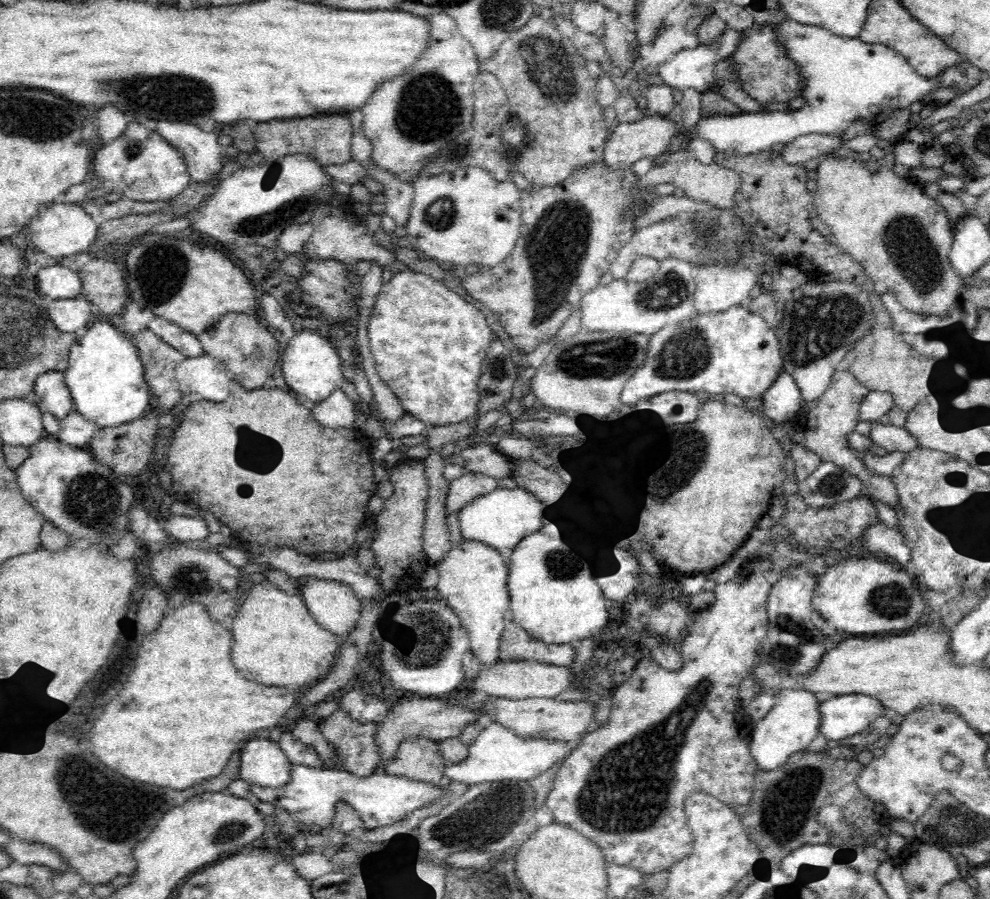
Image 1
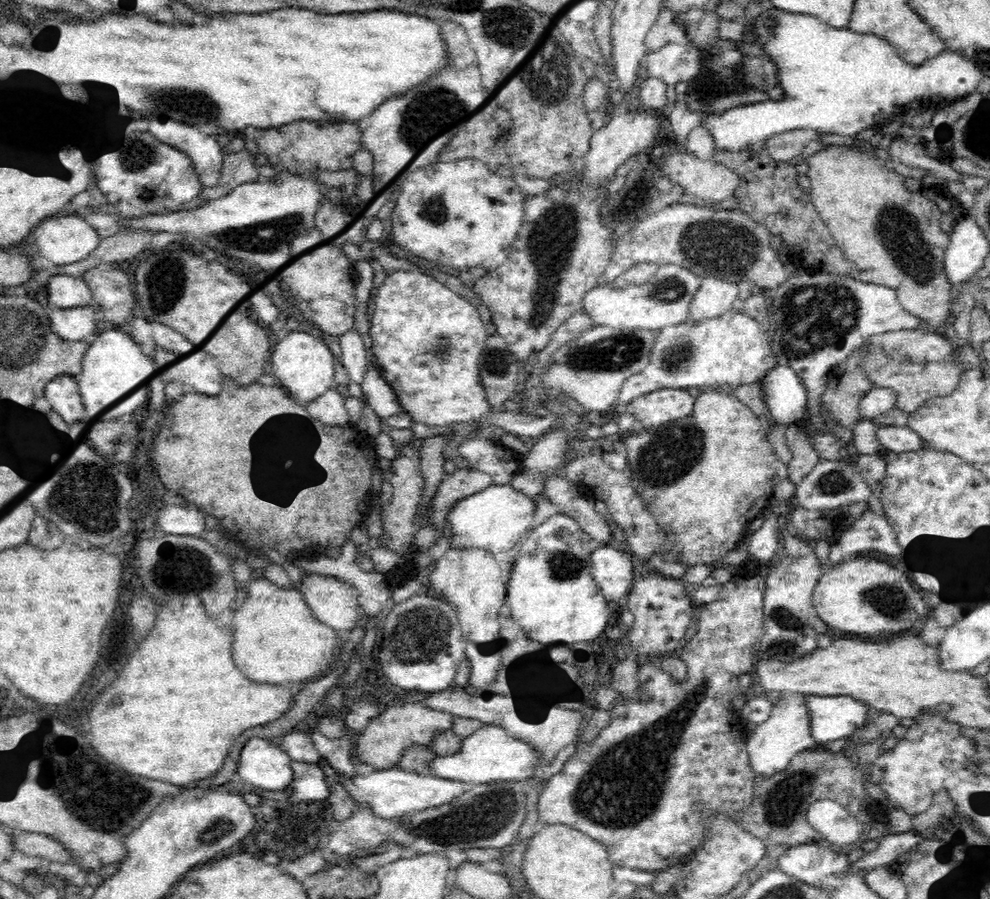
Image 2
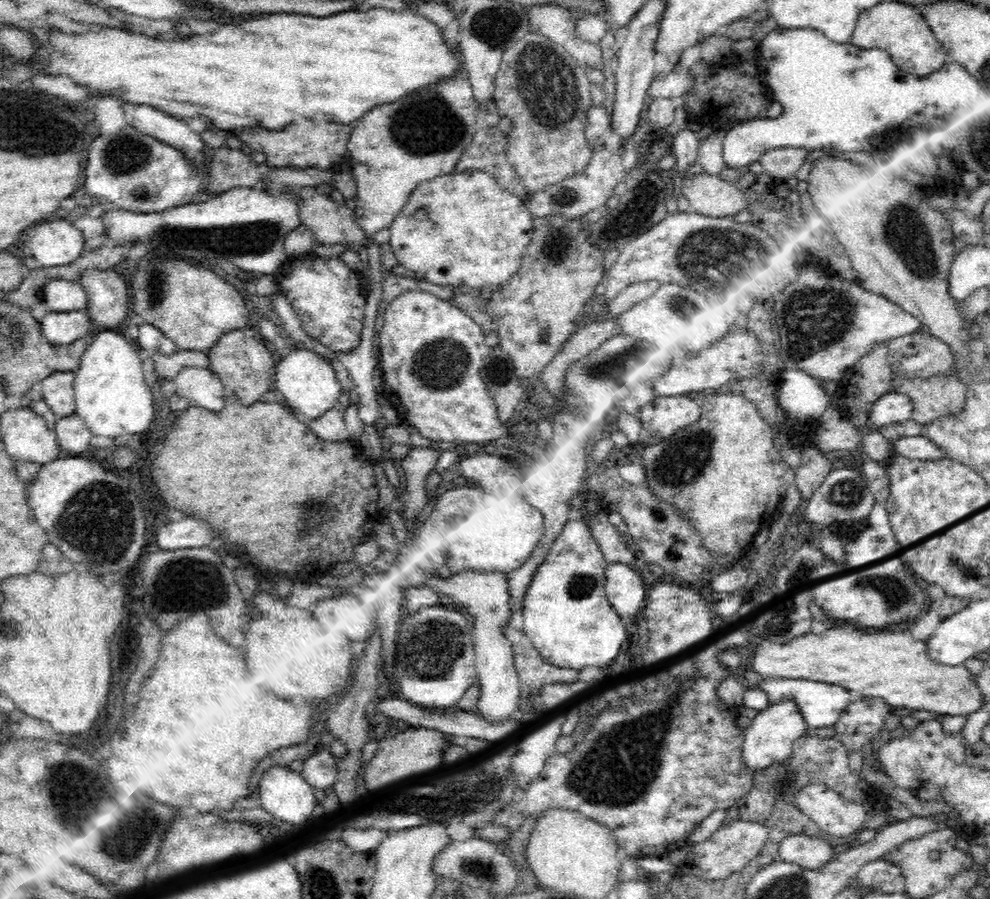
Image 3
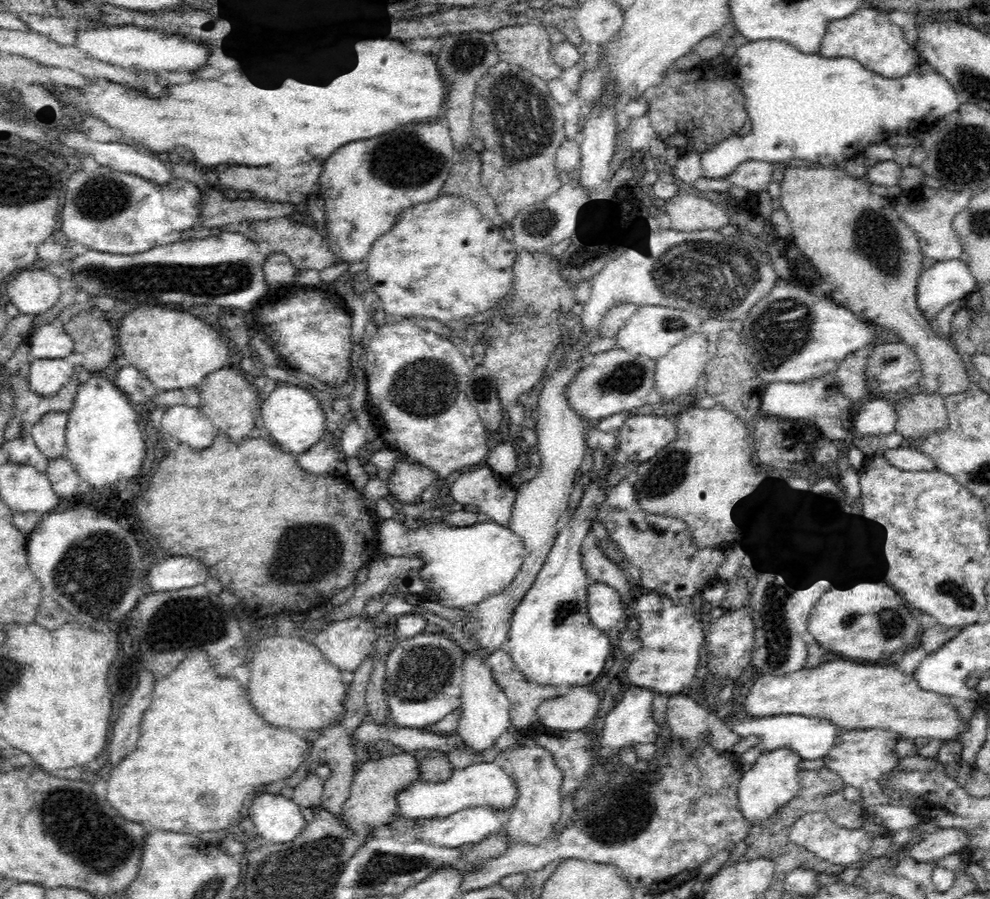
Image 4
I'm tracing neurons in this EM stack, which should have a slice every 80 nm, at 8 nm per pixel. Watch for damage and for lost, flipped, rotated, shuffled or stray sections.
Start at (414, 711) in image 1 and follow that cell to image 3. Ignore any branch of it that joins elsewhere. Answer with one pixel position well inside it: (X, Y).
(399, 763)

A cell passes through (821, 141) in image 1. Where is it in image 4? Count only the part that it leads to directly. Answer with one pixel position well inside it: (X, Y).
(755, 176)

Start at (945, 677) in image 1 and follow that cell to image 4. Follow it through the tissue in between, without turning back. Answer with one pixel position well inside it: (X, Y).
(854, 698)

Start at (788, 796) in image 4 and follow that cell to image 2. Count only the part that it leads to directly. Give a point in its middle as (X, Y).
(772, 747)

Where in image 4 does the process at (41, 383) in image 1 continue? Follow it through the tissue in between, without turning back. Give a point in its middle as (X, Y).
(49, 433)

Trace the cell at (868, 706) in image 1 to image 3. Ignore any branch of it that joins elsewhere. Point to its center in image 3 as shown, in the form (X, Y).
(820, 705)

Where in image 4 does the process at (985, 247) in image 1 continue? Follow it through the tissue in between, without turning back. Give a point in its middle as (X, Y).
(948, 281)

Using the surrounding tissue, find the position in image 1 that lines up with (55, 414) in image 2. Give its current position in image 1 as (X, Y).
(47, 405)

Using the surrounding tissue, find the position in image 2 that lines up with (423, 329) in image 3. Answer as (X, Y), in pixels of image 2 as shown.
(419, 314)

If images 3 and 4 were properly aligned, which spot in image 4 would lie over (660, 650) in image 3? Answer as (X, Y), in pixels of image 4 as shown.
(643, 659)

